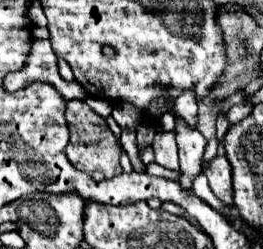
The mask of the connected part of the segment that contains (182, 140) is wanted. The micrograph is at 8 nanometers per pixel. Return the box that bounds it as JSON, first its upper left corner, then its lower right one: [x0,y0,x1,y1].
[175,118,207,192]

